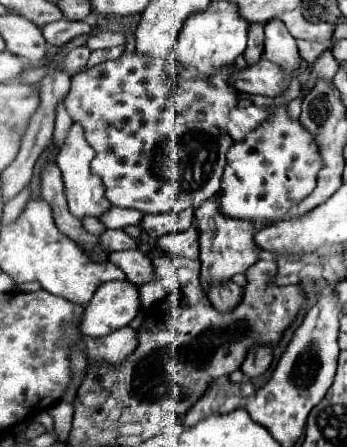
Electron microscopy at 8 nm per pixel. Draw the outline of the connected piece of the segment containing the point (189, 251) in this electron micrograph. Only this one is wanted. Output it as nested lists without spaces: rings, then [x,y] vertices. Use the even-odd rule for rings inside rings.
[[[192,225],[188,231],[164,235],[156,243],[166,255],[170,257],[188,257],[196,259],[198,257],[198,241],[196,241],[196,227]]]

